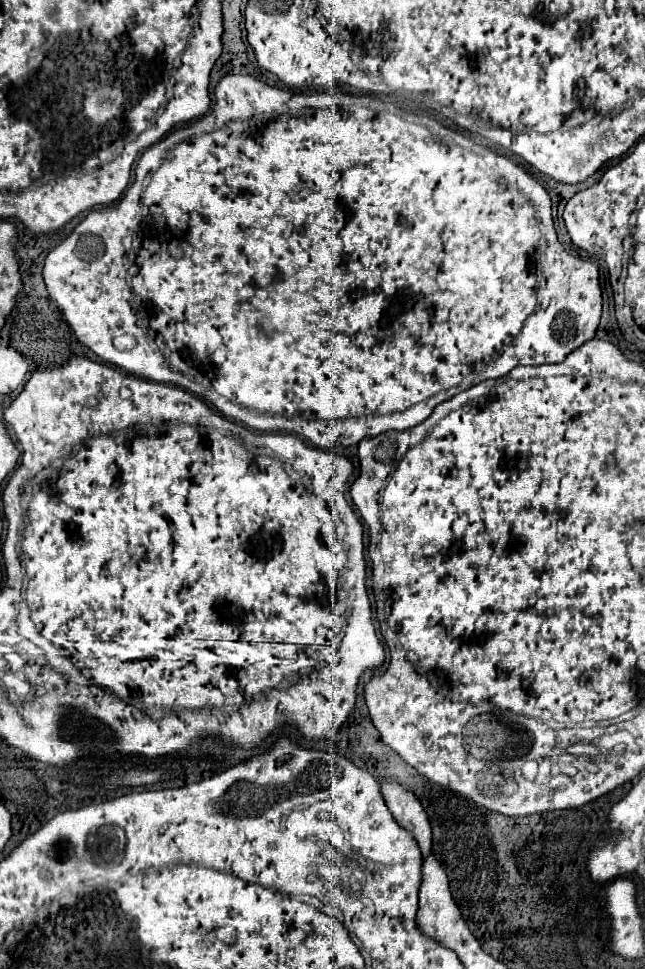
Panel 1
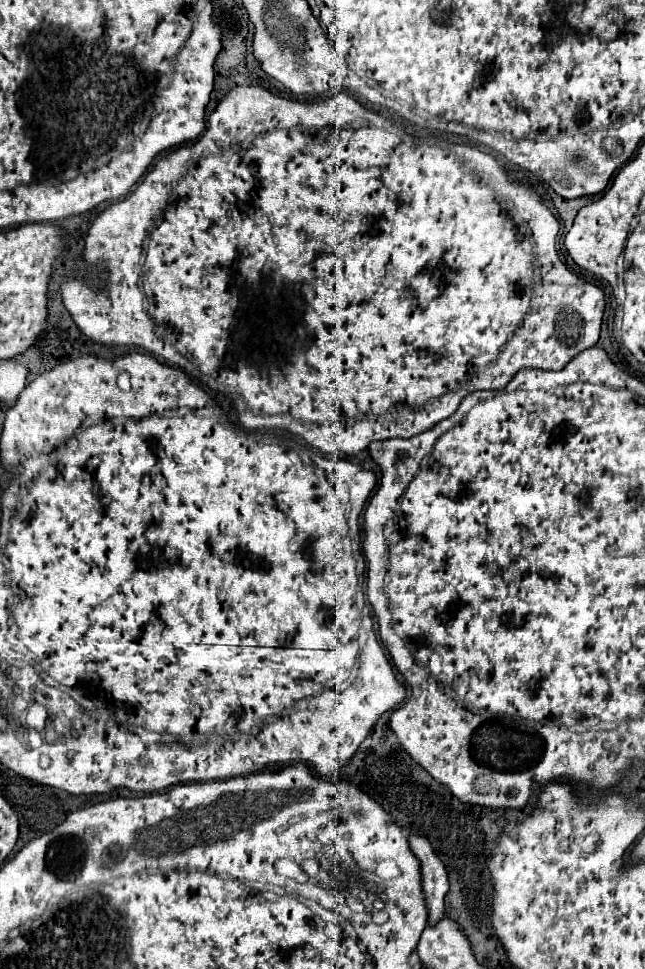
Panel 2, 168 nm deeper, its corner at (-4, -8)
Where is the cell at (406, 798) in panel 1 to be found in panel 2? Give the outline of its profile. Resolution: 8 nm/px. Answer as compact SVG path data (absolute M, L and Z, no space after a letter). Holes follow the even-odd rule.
M412 833L408 835L408 843L412 853L422 863L422 889L428 905L428 923L436 923L444 915L444 895L448 891L446 869L438 855L432 851L432 845L426 841L426 837Z

